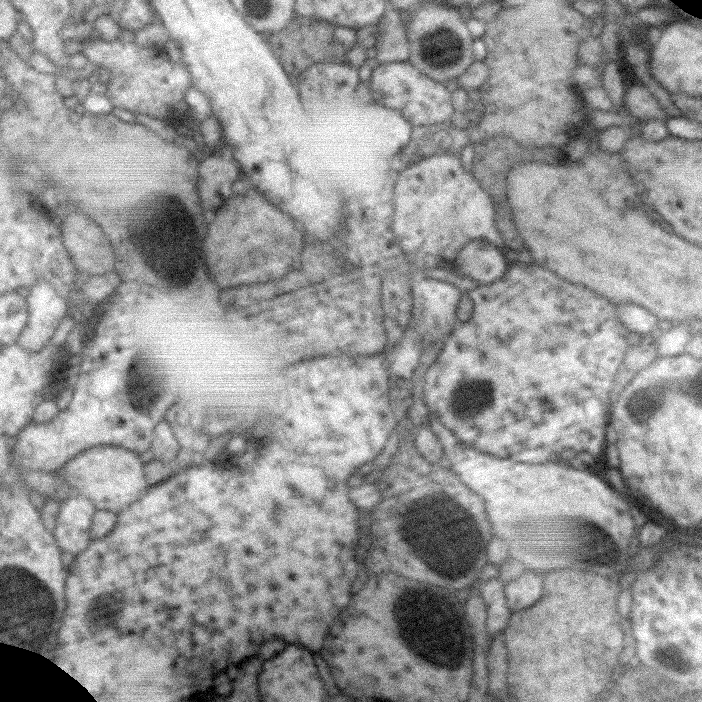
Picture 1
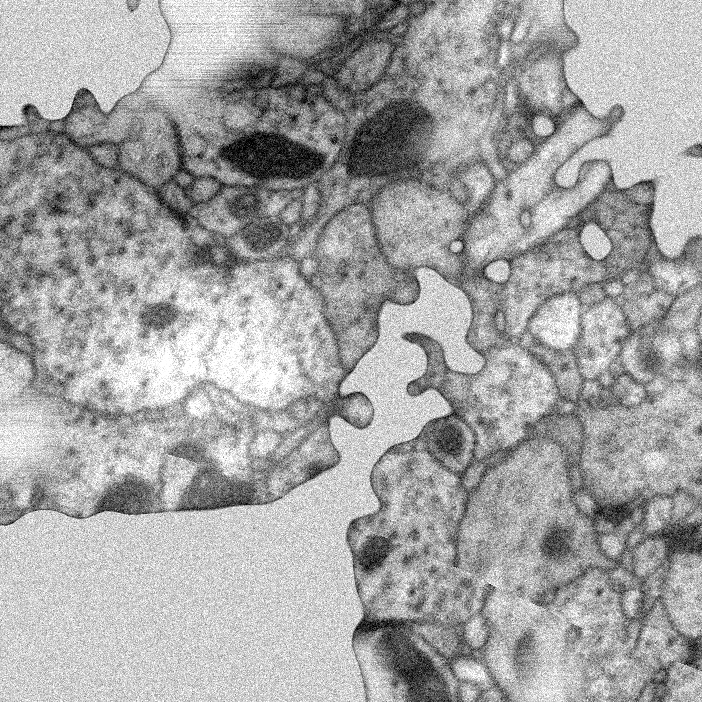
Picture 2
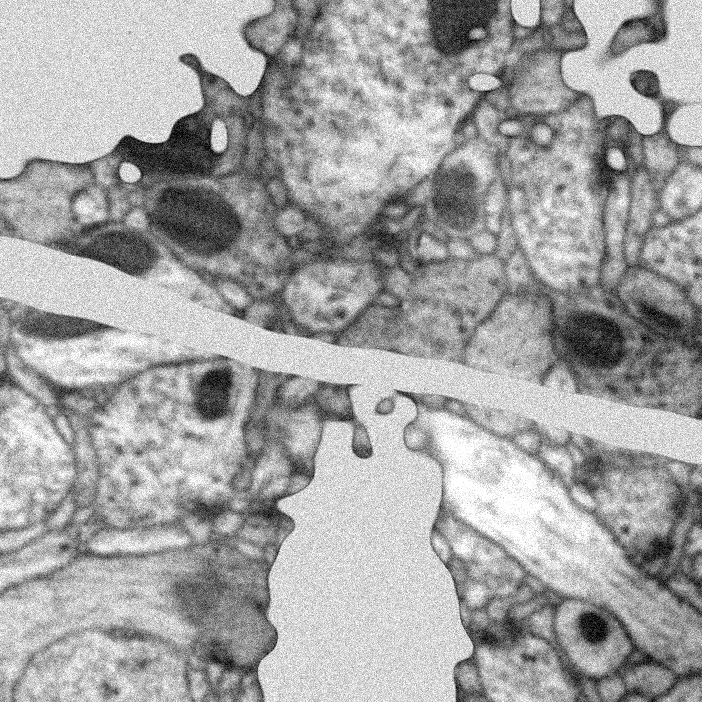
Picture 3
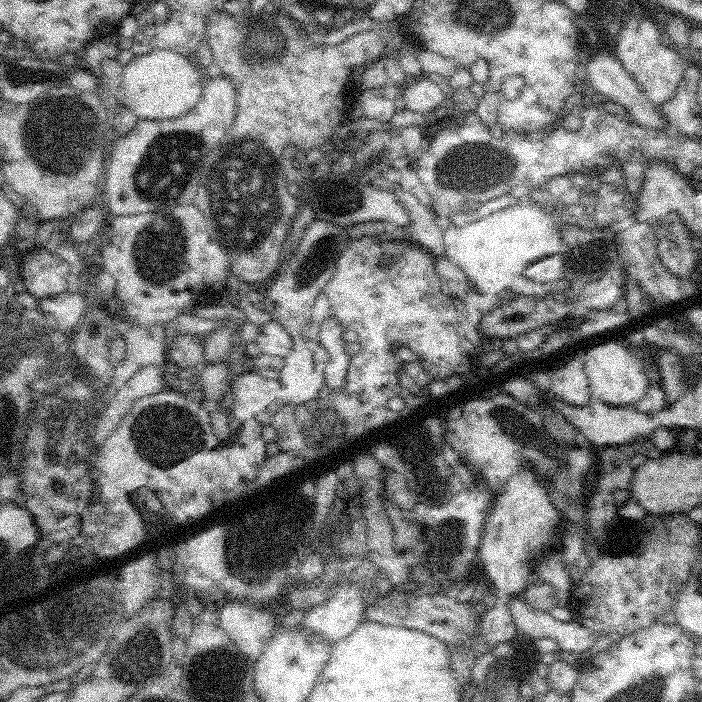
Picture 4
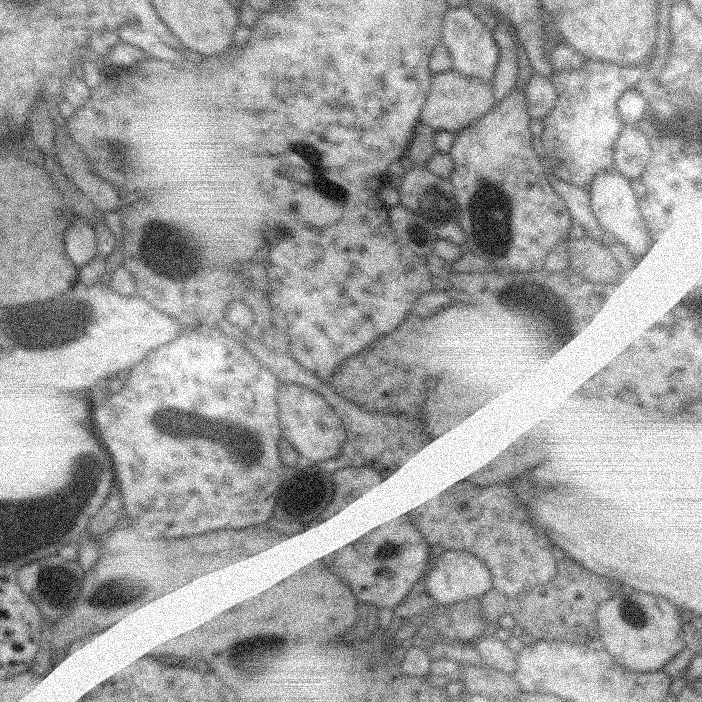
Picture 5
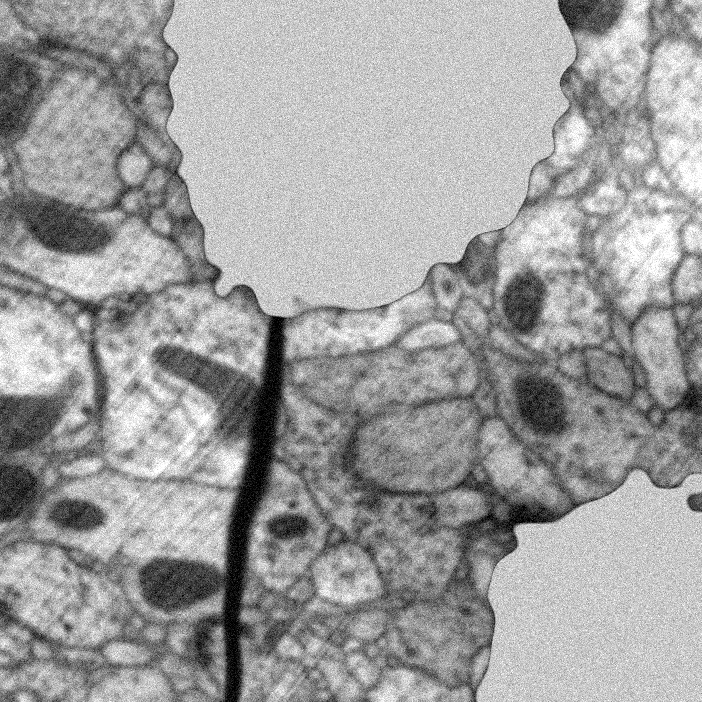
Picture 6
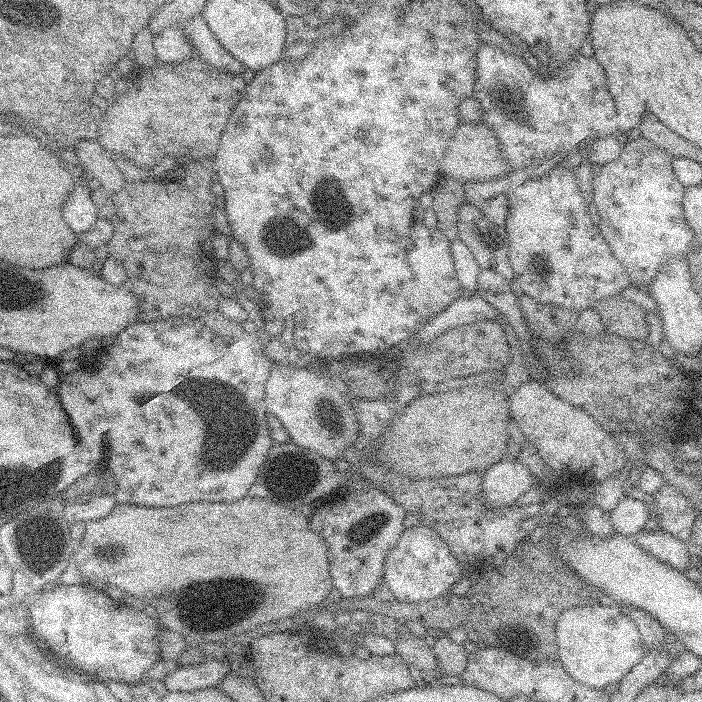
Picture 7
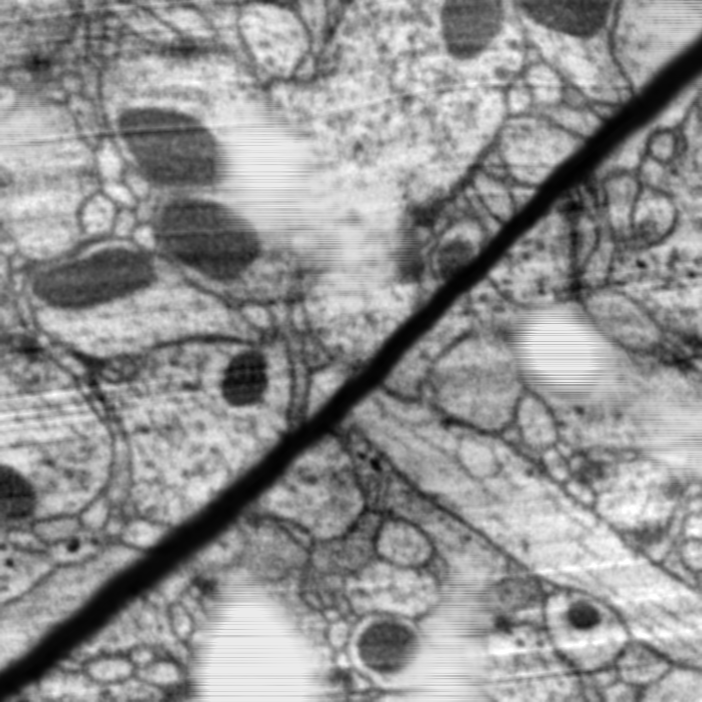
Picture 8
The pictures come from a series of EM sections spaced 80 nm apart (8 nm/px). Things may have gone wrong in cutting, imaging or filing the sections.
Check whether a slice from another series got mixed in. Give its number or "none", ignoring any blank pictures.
4

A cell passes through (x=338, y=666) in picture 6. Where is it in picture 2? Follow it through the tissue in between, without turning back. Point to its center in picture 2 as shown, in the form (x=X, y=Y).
(x=684, y=312)

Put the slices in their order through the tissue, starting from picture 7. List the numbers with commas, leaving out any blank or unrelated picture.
7, 6, 5, 2, 1, 8, 3

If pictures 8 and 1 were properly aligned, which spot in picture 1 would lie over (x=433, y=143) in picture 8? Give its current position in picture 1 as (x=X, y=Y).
(x=192, y=518)

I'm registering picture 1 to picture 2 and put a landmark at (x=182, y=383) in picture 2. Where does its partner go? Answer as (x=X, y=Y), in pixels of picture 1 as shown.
(x=348, y=506)

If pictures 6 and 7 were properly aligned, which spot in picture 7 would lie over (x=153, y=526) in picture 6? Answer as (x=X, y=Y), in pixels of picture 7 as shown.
(x=176, y=551)

